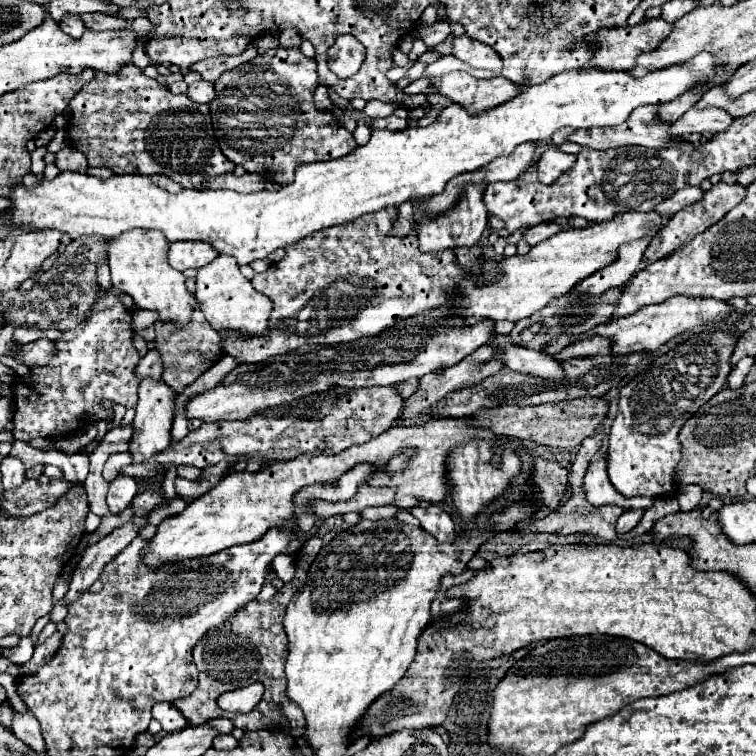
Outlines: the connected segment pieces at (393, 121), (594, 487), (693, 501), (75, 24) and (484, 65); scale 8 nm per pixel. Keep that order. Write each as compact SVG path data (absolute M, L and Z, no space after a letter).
M390 115L386 119L380 119L380 121L372 121L372 127L378 127L378 129L390 129L390 131L402 131L408 127L408 119L400 119L396 115Z
M600 457L588 467L588 473L584 477L584 491L592 505L618 505L624 509L648 509L652 505L652 499L648 497L624 497L614 491L614 485L610 485L608 473L606 473L606 457Z
M682 485L682 487L676 491L680 509L682 509L682 511L696 509L696 507L700 505L702 493L704 493L704 491L702 491L702 487L698 487L698 485Z
M68 13L68 15L64 15L64 17L60 19L58 25L60 25L60 29L62 29L66 35L72 35L72 37L80 37L82 31L86 31L80 15L70 15L70 13Z
M468 35L454 37L452 55L458 57L460 61L468 63L470 67L476 67L476 69L494 71L496 75L502 71L502 59L500 59L500 55L492 47L486 47L486 43L470 39Z

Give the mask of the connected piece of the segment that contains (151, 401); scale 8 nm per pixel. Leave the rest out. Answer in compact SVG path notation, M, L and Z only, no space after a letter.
M142 379L138 389L138 405L134 417L134 443L130 443L130 453L134 463L144 463L146 459L162 453L170 445L170 429L174 419L174 399L176 393L162 381L162 379Z

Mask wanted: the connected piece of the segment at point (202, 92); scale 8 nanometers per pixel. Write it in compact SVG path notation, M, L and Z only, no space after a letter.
M196 81L192 85L188 85L186 95L194 101L194 103L210 103L210 99L214 99L214 87L208 81Z

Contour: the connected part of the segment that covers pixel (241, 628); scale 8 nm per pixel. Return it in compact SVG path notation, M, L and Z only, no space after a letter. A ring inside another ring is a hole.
M288 583L284 585L272 599L268 601L252 601L248 603L246 607L238 609L234 617L230 617L224 625L218 625L218 627L212 627L194 647L194 663L198 667L198 687L194 693L190 693L188 697L184 699L176 699L172 701L174 707L186 717L186 721L190 725L200 725L200 723L206 723L210 719L216 719L216 717L228 717L232 719L236 725L240 725L240 729L244 731L252 731L252 729L284 729L288 727L288 731L292 733L292 737L302 737L304 735L304 727L306 727L306 721L304 721L304 715L300 711L300 707L296 703L292 703L288 697L286 697L286 675L284 675L284 663L286 663L286 655L288 655L288 643L286 643L286 631L282 627L282 619L284 619L284 611L286 611L286 605L294 593L294 583ZM256 681L262 681L262 685L266 687L264 689L264 697L262 697L262 703L248 715L234 715L234 713L228 713L228 711L222 711L218 707L218 697L224 693L224 691L234 691L238 687L246 687L250 683L256 683Z

